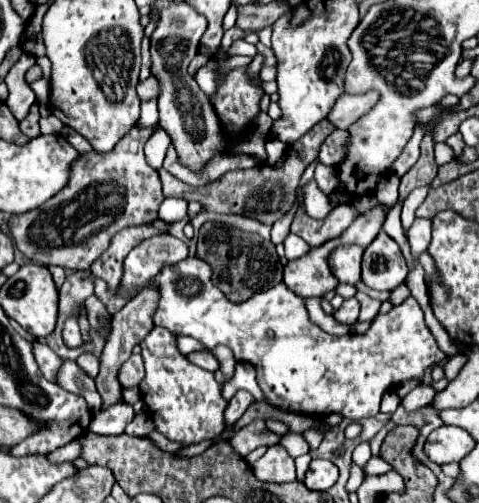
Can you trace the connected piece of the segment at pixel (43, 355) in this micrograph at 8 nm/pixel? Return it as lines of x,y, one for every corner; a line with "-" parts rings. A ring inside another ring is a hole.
35,341
35,359
39,363
39,369
41,369
43,377
47,381
53,381
55,383
57,369
61,367
63,359
53,349
49,349
45,343
39,343
39,341

